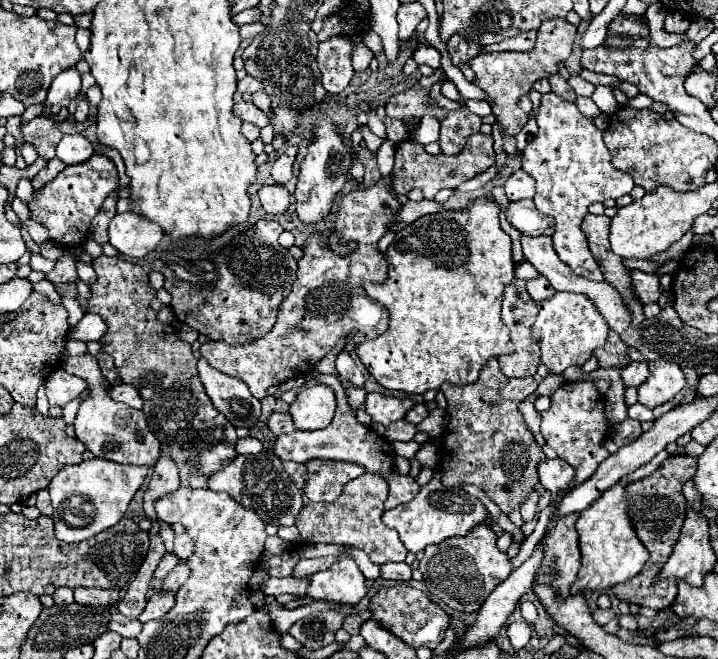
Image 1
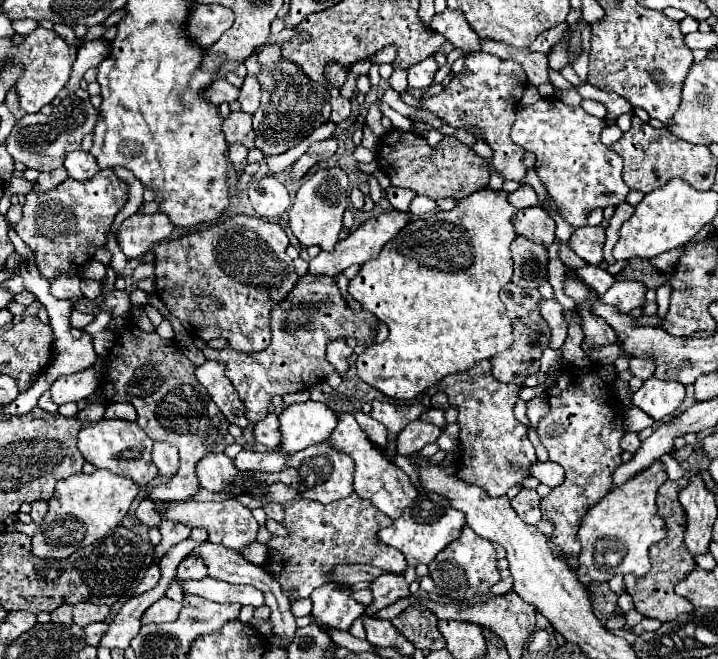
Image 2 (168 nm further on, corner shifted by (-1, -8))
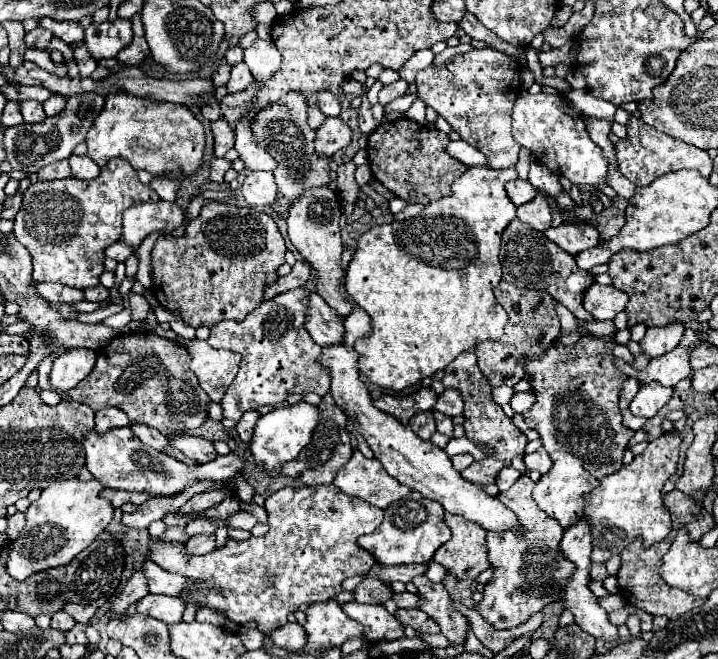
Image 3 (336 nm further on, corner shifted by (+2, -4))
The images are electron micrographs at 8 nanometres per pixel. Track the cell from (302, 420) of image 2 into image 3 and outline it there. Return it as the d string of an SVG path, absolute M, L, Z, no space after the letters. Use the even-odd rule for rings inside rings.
M296 403L296 405L280 405L274 407L274 411L270 411L268 415L262 415L260 421L256 423L254 429L254 437L248 445L248 451L254 457L254 463L266 471L270 477L276 477L282 469L284 463L292 461L298 457L298 453L304 449L304 445L310 441L314 427L318 425L320 413L318 407L310 405L310 403Z

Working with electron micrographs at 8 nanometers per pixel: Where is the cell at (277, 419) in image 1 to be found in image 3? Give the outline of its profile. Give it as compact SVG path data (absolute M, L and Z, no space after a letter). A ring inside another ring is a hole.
M248 411L246 415L240 417L240 421L238 421L238 425L236 425L236 431L238 431L238 435L240 435L240 439L242 439L244 443L248 443L248 441L252 439L252 431L254 431L254 425L256 425L258 417L260 417L260 415L258 415L256 411Z

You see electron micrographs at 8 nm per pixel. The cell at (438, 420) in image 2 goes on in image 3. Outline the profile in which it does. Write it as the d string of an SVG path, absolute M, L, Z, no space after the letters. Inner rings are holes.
M434 411L434 419L436 419L436 429L438 429L438 433L444 433L444 435L452 437L452 431L454 431L452 419L450 419L448 415L444 415L444 413L438 413L438 411Z

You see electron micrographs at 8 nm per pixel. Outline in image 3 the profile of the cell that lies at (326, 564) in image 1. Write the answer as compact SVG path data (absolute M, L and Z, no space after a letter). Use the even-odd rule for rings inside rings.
M374 565L370 569L368 577L410 583L416 575L424 575L426 569L428 569L428 565L398 565L398 567L378 567L378 565Z

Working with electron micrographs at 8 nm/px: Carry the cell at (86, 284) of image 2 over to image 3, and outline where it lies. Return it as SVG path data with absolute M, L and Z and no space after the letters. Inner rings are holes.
M98 285L98 287L86 289L86 291L84 291L84 295L86 295L86 299L88 299L88 301L106 301L106 299L108 299L108 295L110 295L110 291L108 291L106 287Z

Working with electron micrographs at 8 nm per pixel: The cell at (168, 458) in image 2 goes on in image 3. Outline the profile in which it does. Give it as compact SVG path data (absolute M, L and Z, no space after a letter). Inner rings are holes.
M130 423L130 429L140 437L140 441L142 441L144 445L148 445L148 447L152 447L152 449L162 451L164 447L168 447L168 439L166 439L162 433L158 433L158 431L154 431L152 427L148 427L148 425Z

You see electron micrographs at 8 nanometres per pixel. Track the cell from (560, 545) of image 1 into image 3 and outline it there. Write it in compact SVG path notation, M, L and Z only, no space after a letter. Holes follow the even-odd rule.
M586 333L572 347L562 343L552 343L540 357L522 361L524 379L530 381L532 393L536 397L534 405L524 413L524 421L530 429L540 433L542 445L552 459L552 469L540 477L540 481L532 491L532 497L536 505L546 515L556 519L564 529L570 527L574 521L578 521L582 513L584 495L592 493L602 477L612 475L622 467L622 455L626 451L630 437L634 435L632 429L622 425L622 415L618 409L618 395L628 375L614 365L616 357L612 353L612 345L614 345L614 335L598 337Z

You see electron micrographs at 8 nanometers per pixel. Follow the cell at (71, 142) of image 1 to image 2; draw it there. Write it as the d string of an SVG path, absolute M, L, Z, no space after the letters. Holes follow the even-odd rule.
M81 149L65 155L65 169L71 179L79 179L79 181L91 179L99 171L95 157Z

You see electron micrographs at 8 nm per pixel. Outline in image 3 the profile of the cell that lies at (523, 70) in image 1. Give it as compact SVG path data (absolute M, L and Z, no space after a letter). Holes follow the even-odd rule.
M492 47L454 55L442 65L430 65L416 77L418 97L432 107L460 135L462 141L482 151L494 169L514 167L520 145L512 137L512 105L520 91L520 65Z

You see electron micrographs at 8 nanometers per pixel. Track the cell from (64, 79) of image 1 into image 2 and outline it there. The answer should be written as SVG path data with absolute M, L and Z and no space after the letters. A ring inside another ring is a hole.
M95 39L95 41L87 41L87 43L79 49L77 59L75 59L73 67L71 67L69 81L67 81L67 85L65 85L71 97L73 97L75 91L79 89L79 83L81 83L85 71L91 69L91 67L97 67L97 65L103 61L103 57L105 57L107 53L109 53L109 43L99 41L99 39Z

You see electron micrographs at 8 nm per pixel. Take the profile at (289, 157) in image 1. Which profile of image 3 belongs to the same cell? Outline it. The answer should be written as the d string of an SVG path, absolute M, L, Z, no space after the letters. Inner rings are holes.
M328 117L318 129L316 149L320 155L332 157L336 151L348 147L352 141L352 129L340 117Z

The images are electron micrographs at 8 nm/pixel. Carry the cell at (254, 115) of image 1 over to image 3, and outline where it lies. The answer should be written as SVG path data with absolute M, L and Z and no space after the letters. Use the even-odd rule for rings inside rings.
M224 119L212 123L212 135L214 135L214 157L222 157L228 149L234 147L234 131Z

